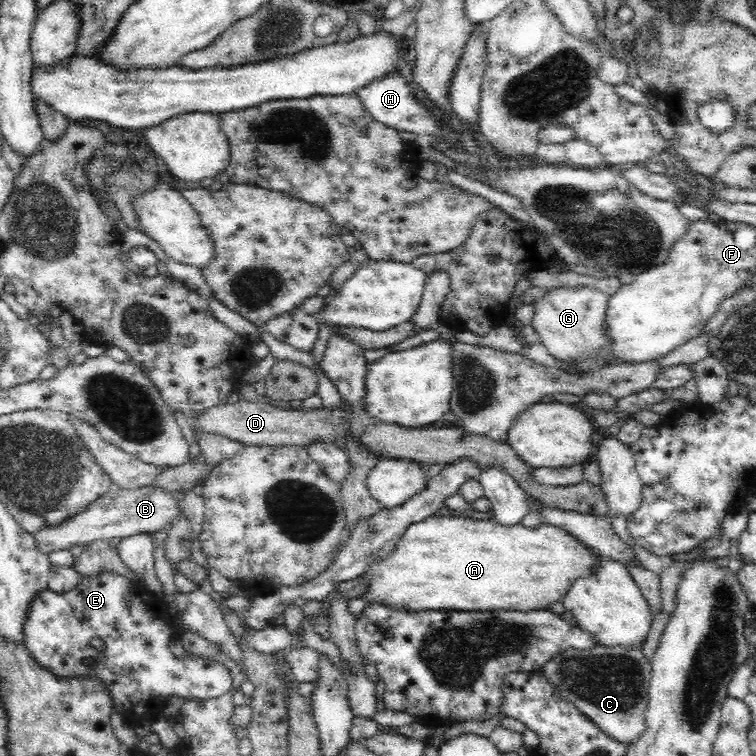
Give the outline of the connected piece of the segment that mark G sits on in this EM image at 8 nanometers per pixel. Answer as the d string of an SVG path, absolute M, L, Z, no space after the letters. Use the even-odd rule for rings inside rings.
M560 285L548 288L532 302L534 314L530 325L539 334L540 343L556 359L568 361L591 355L607 343L603 320L608 299L609 296L596 287Z

